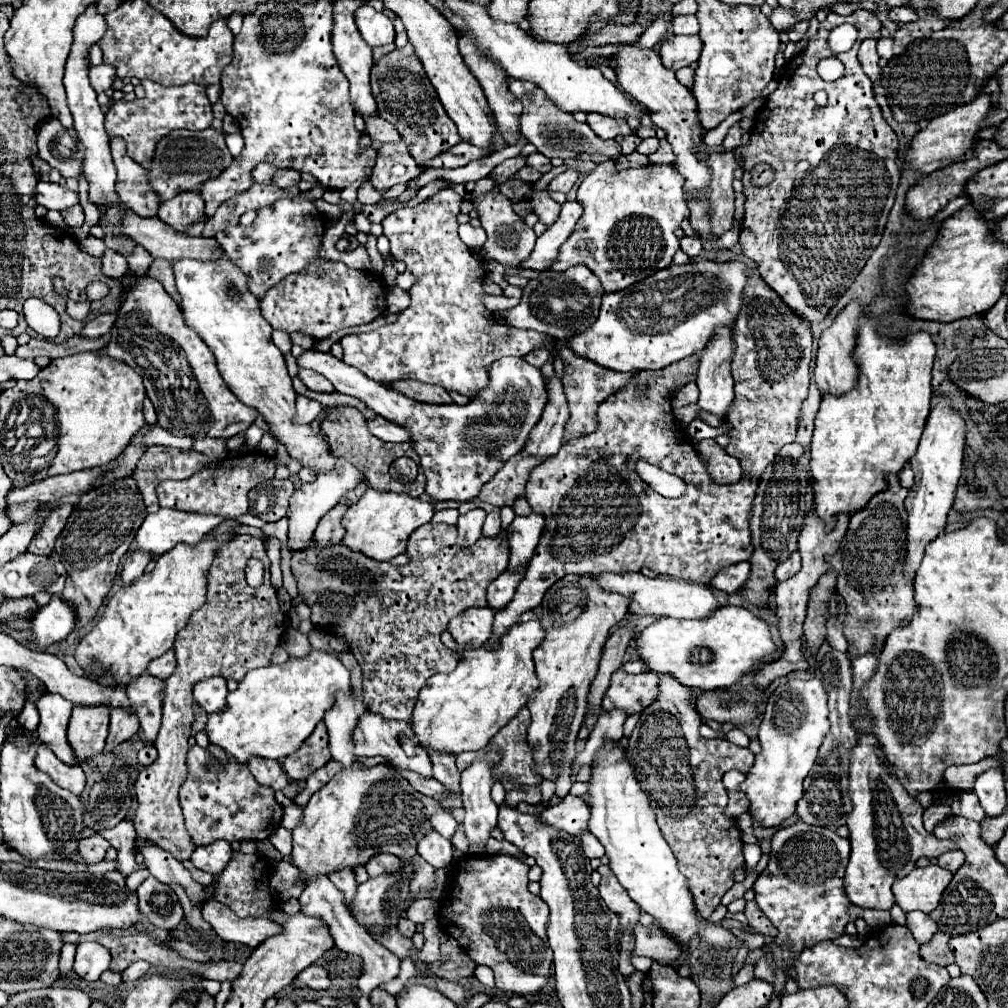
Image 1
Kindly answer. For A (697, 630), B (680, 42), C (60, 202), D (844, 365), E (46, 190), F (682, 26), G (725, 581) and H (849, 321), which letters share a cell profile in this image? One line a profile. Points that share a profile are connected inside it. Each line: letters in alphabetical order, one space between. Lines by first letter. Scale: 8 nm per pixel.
A
B
C E
D H
F
G

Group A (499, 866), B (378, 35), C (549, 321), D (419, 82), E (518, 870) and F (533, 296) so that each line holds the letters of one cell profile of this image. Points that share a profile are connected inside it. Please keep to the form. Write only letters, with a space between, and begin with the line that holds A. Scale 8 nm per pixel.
A E
B
C F
D

